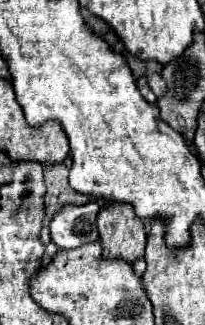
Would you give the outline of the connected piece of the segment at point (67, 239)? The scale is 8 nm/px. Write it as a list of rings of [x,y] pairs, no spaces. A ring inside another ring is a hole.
[[[90,201],[86,205],[64,205],[50,221],[50,237],[60,249],[76,249],[86,243],[98,241],[98,217],[100,205]]]

